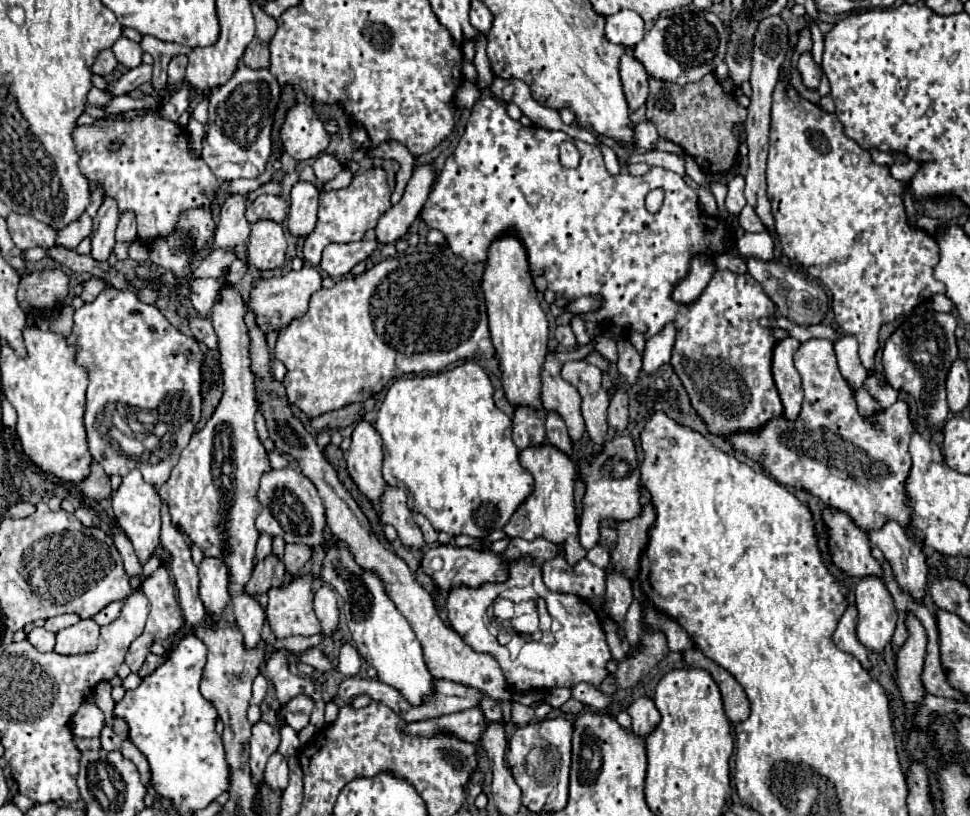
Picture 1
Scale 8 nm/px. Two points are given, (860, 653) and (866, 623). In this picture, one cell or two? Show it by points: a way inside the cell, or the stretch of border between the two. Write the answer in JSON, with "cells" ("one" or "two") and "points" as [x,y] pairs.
{"cells":"two","points":[[855,604],[858,610],[857,638],[870,652]]}

